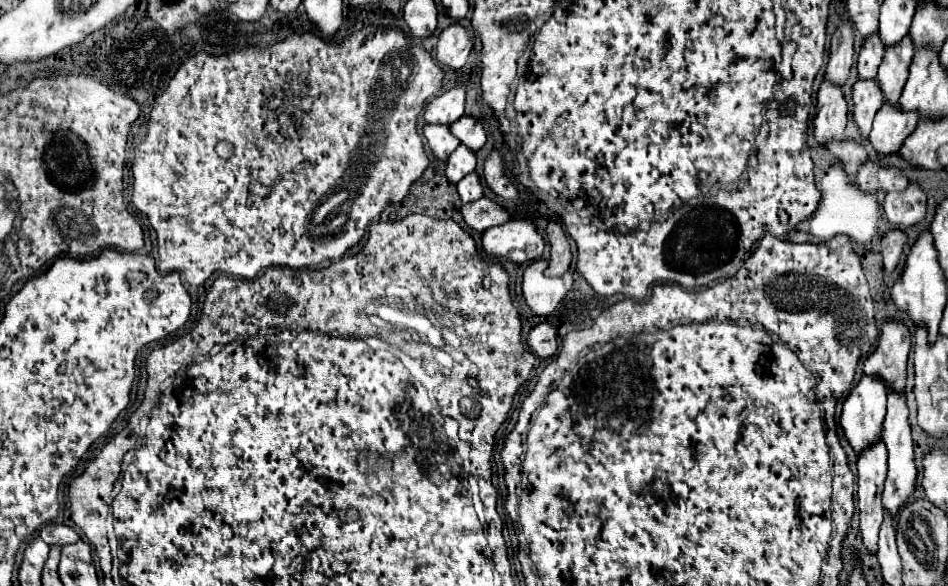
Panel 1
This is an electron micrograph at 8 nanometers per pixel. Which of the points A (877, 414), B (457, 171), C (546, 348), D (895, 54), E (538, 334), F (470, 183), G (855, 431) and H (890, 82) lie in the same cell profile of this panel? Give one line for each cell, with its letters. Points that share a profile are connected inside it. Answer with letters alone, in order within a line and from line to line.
A G
B
C E
D H
F

